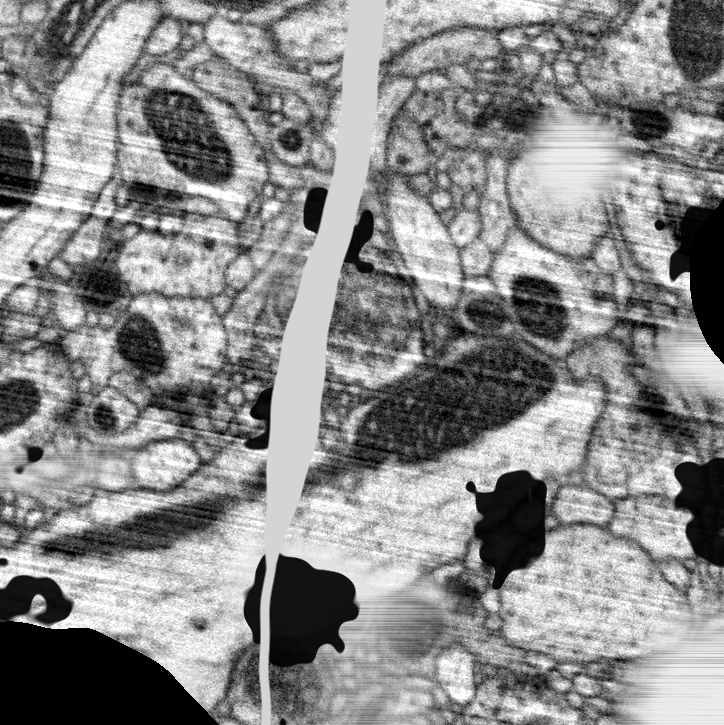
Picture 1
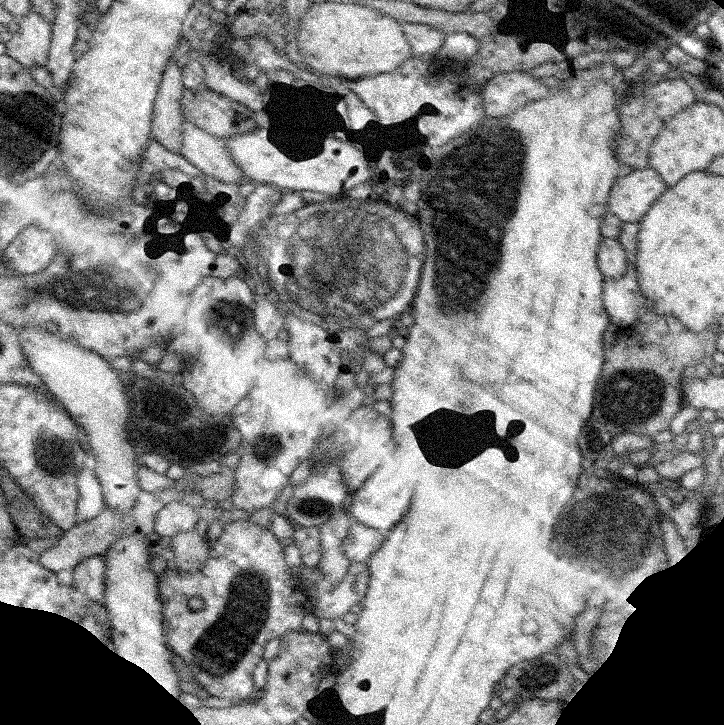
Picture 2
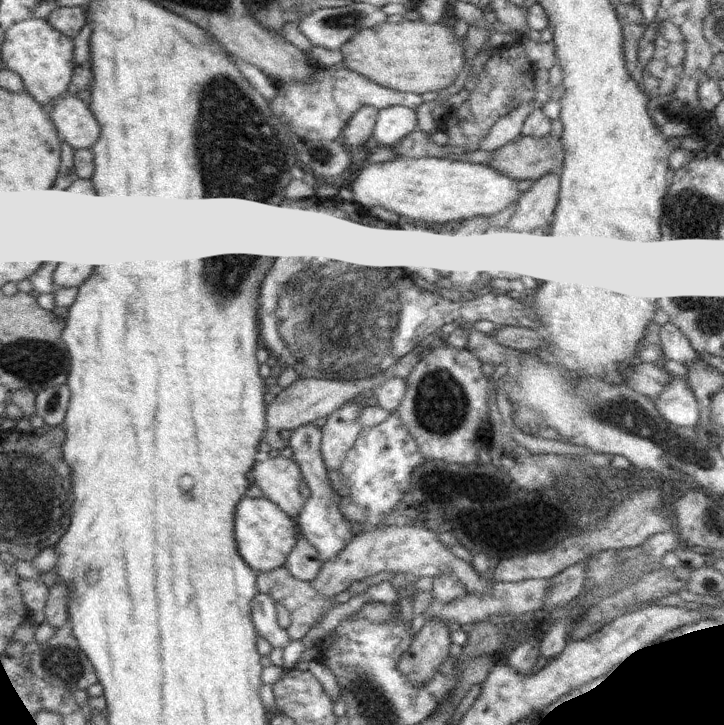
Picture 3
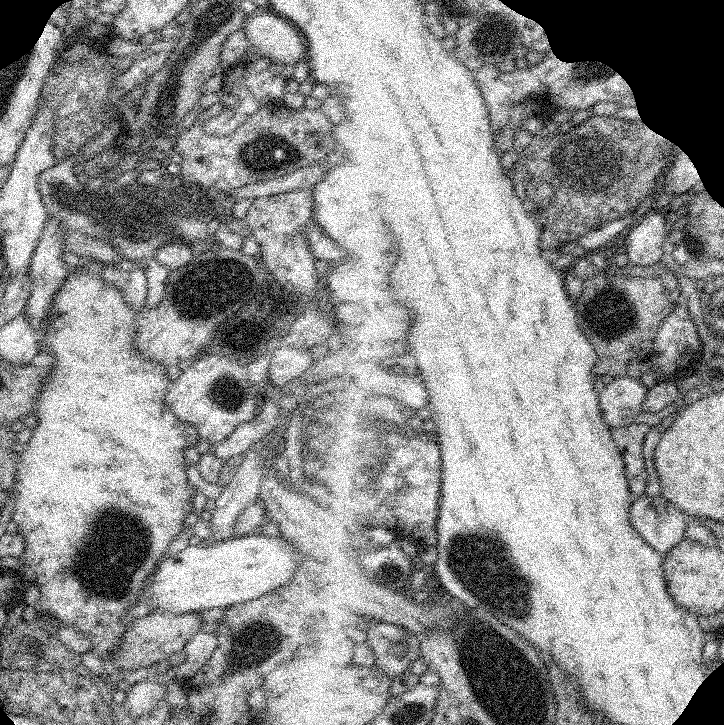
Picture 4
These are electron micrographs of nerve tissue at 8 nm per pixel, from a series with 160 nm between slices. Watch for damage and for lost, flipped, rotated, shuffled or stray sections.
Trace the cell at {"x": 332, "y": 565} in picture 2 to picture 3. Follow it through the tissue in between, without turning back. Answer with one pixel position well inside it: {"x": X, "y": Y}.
{"x": 303, "y": 563}

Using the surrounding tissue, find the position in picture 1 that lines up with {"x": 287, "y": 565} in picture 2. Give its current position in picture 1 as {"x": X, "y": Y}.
{"x": 50, "y": 425}

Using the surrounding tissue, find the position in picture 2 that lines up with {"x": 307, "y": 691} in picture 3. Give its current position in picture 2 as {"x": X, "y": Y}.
{"x": 299, "y": 642}

